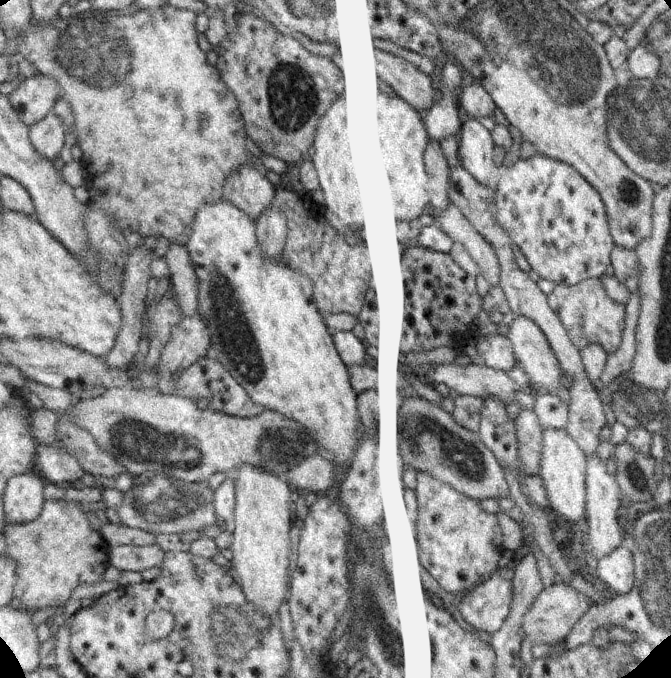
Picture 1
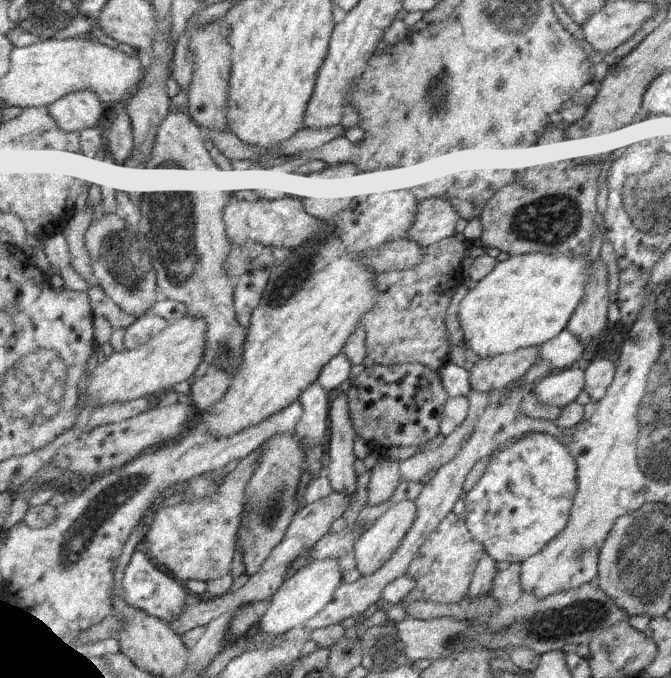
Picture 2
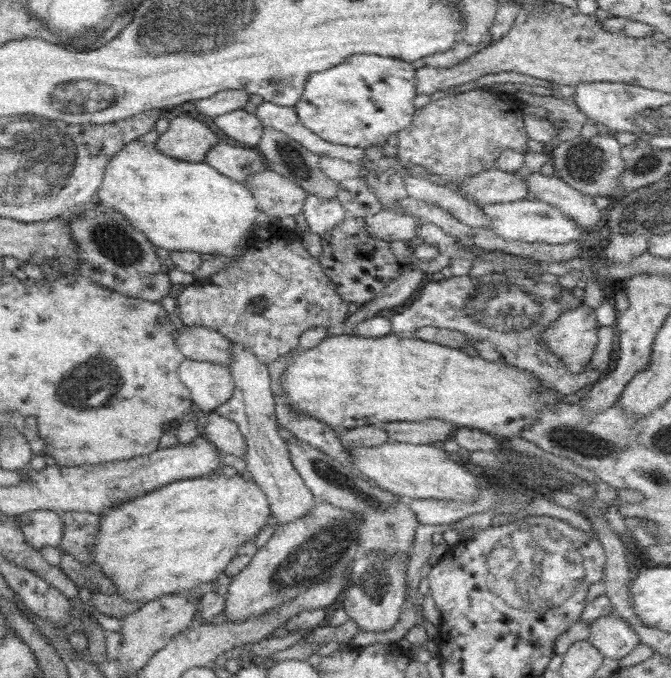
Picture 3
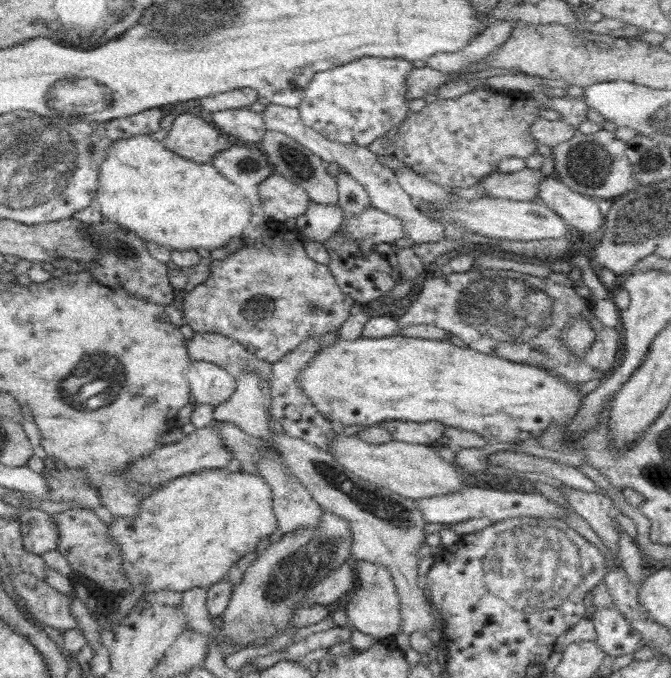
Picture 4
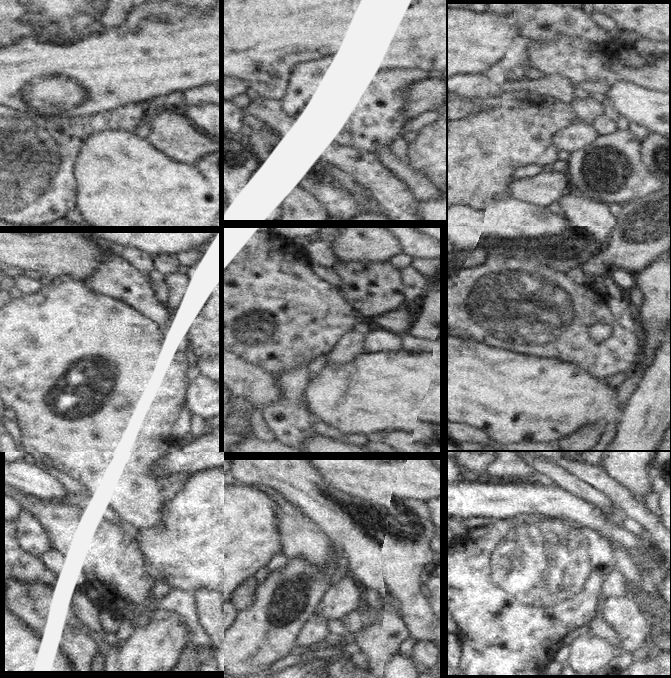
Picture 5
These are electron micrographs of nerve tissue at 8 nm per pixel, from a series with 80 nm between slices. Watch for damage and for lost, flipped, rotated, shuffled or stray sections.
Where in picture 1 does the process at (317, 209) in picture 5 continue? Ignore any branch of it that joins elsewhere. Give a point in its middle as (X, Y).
(436, 169)

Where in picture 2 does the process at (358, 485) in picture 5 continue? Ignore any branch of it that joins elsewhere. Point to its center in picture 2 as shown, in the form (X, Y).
(171, 355)

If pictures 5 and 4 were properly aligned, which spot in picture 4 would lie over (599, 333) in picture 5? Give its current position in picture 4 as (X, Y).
(586, 336)

